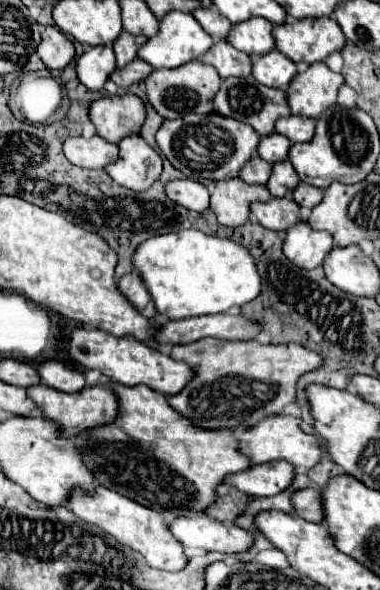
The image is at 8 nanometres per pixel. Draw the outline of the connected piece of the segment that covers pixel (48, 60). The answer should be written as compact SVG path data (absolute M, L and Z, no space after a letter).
M42 27L42 43L38 45L36 53L52 71L64 69L76 57L72 41L56 27Z

